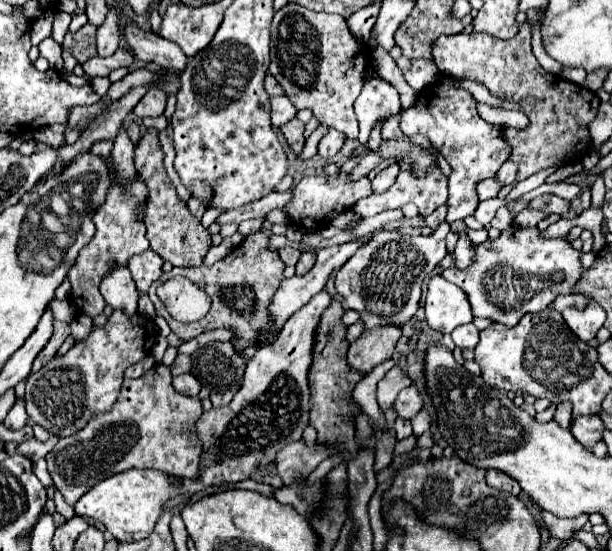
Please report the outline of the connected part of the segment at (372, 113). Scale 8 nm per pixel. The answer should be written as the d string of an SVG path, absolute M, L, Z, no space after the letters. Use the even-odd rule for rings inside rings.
M379 74L367 76L367 84L363 86L363 92L355 100L355 114L361 124L361 132L359 132L361 146L367 144L369 134L379 120L391 118L399 110L401 110L401 102L397 90L389 82L385 82Z

